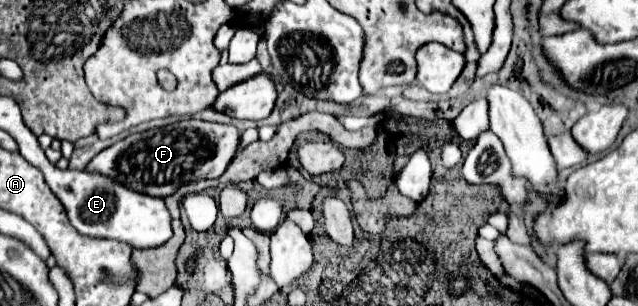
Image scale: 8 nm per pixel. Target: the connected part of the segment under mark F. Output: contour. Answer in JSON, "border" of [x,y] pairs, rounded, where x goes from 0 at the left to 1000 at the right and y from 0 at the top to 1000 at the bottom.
{"border":[[[296,389],[252,422],[202,441],[161,487],[133,552],[139,565],[165,572],[208,624],[259,650],[284,611],[284,578],[287,605],[312,585],[340,585],[365,520],[371,474],[375,428],[368,415]]]}

